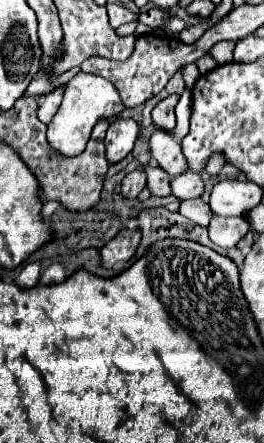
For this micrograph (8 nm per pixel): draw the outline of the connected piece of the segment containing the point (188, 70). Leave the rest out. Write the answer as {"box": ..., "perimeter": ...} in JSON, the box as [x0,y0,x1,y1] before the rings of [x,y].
{"box":[181,64,199,90],"perimeter":[[[185,64],[185,66],[181,68],[181,72],[183,72],[185,86],[191,90],[191,88],[193,88],[193,84],[195,84],[195,80],[199,78],[199,68],[197,68],[195,64]]]}

